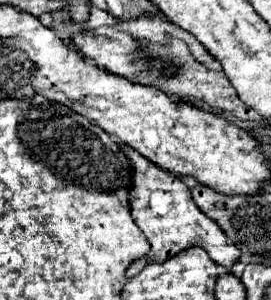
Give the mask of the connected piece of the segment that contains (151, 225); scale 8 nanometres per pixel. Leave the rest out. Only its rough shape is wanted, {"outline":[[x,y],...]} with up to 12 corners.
{"outline":[[122,147],[132,219],[162,263],[200,245],[224,269],[240,259],[174,173]]}

